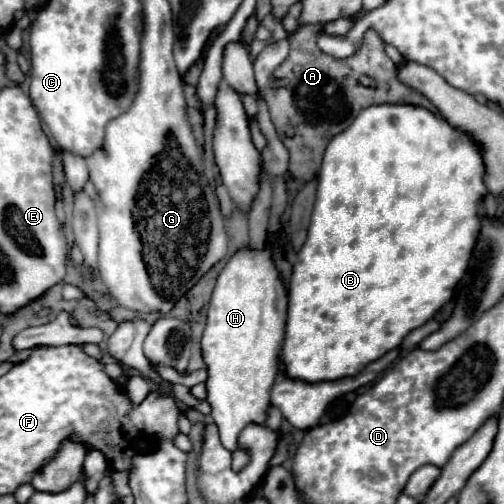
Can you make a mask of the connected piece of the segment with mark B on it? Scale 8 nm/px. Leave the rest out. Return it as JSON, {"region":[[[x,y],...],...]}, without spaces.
{"region":[[[371,105],[357,115],[357,119],[349,125],[349,129],[341,131],[337,137],[329,141],[323,155],[321,171],[319,171],[317,201],[313,207],[307,241],[297,253],[297,261],[293,265],[293,275],[289,283],[289,315],[287,315],[283,349],[281,349],[281,357],[287,365],[287,377],[299,377],[309,383],[353,377],[361,373],[369,363],[377,361],[391,349],[399,347],[403,337],[409,331],[427,323],[453,297],[453,289],[465,275],[469,257],[473,253],[473,245],[481,229],[479,207],[483,197],[487,195],[485,181],[483,181],[485,165],[481,157],[483,153],[477,141],[473,141],[467,133],[453,129],[453,125],[449,125],[441,115],[419,105]]]}

